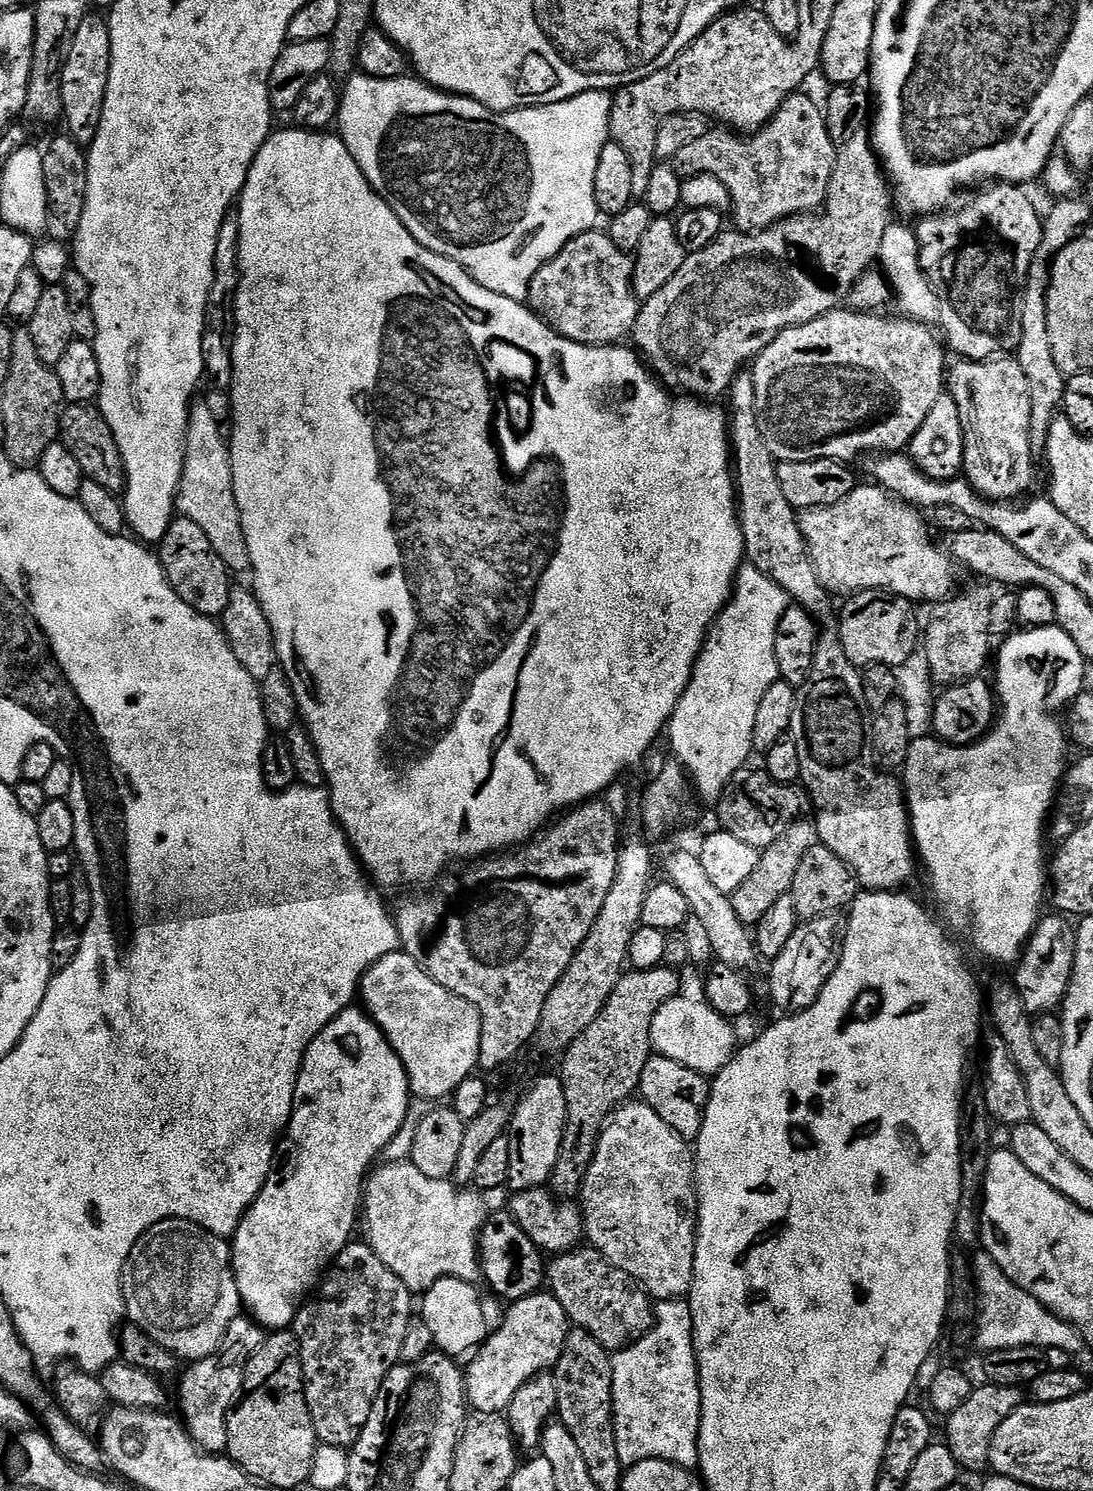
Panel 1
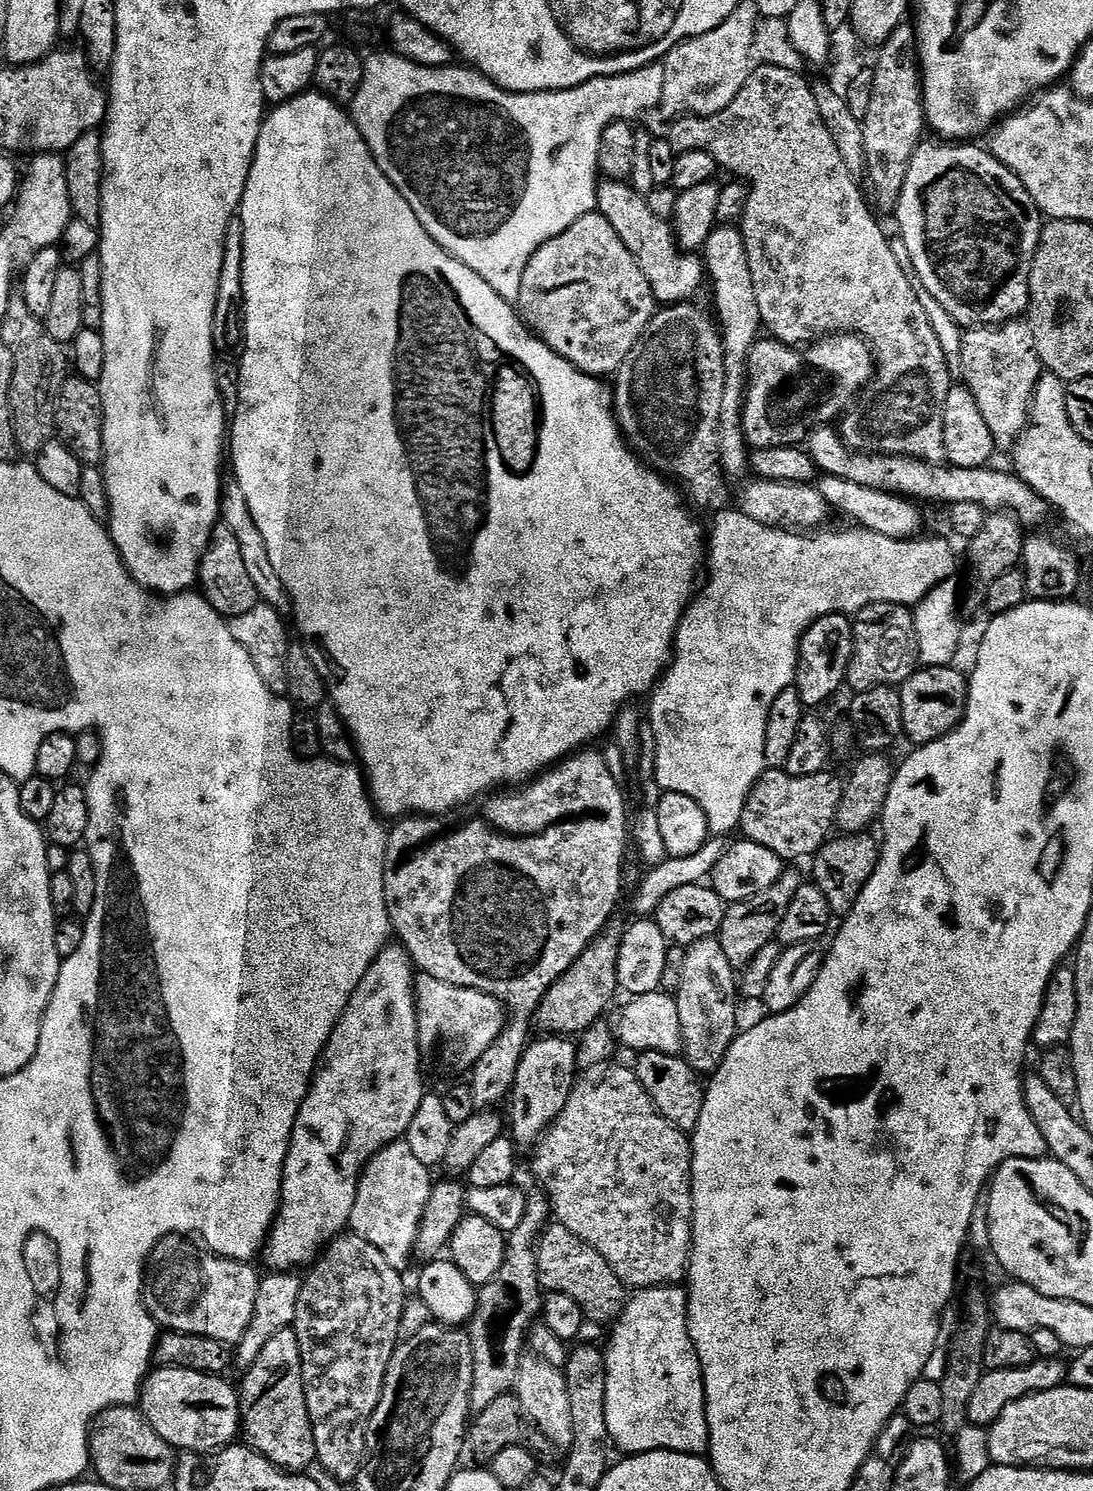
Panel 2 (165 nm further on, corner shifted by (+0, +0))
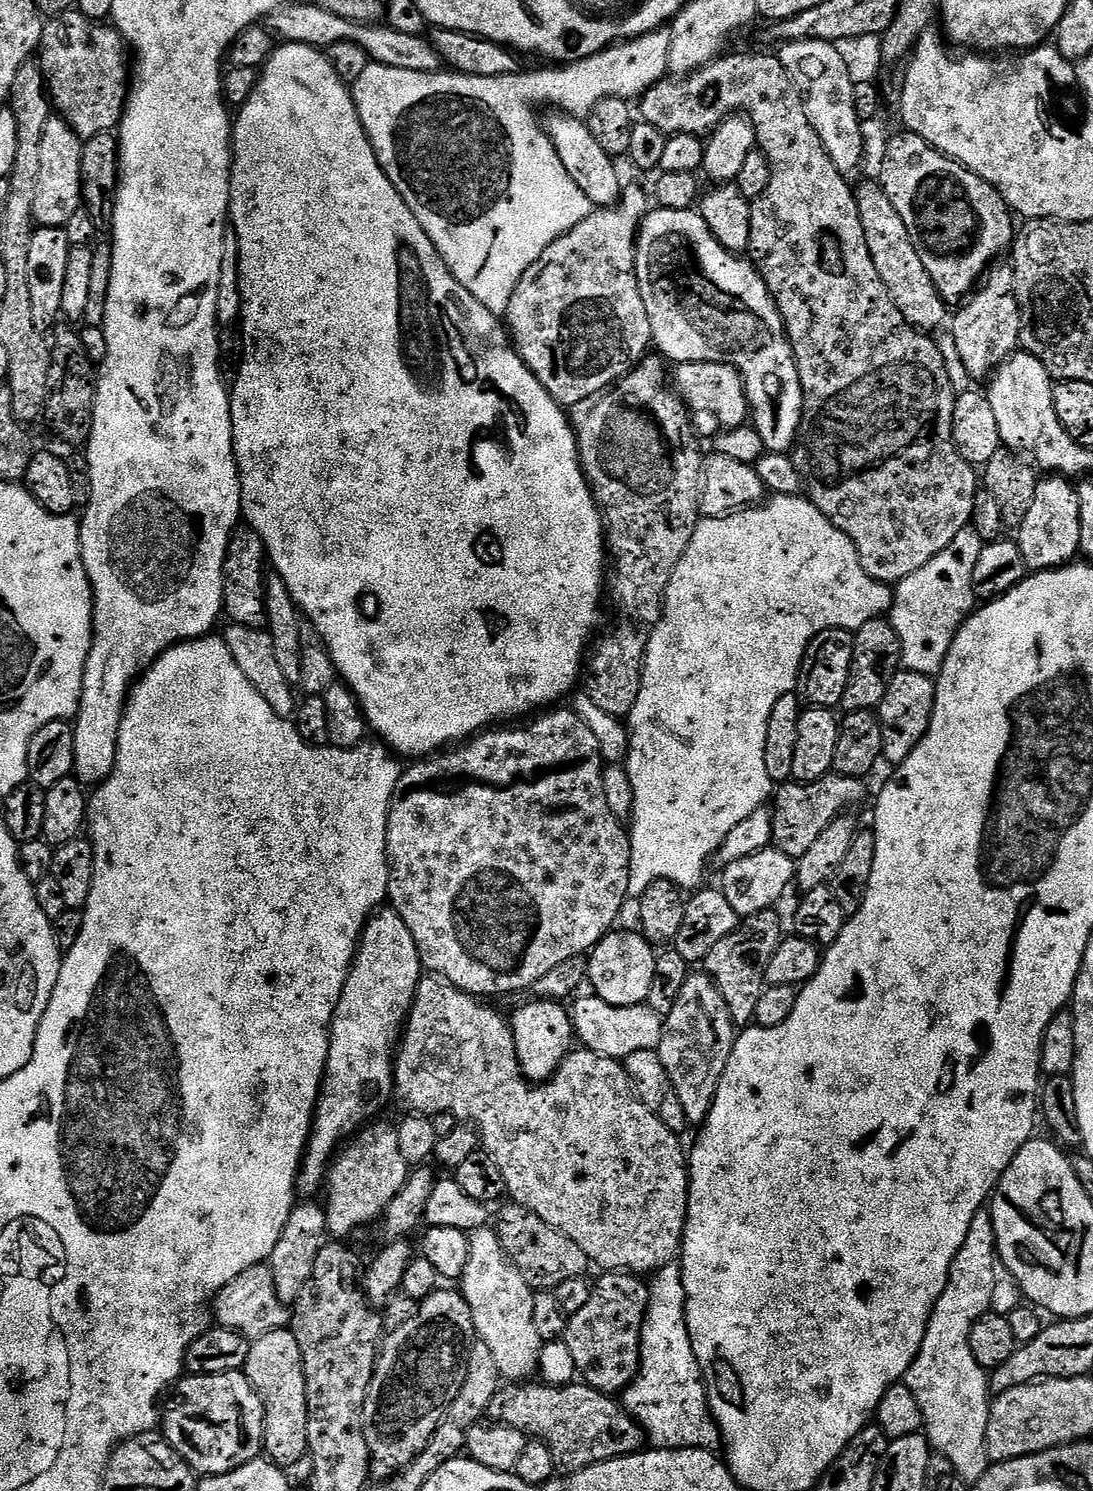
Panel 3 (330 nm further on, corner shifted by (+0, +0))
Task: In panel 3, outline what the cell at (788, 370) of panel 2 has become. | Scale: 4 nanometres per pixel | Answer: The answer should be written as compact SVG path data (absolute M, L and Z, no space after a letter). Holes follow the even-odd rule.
M731 363L677 364L674 368L674 391L684 401L684 407L692 417L693 429L701 437L712 438L721 430L729 432L735 428L741 428L749 419L750 409L744 380L740 376L739 369Z

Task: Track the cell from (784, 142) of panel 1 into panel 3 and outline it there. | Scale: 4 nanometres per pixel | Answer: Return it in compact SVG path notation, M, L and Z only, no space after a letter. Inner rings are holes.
M748 52L745 56L725 54L688 76L679 77L677 80L672 78L659 80L654 86L647 88L638 100L639 119L650 126L658 126L658 130L662 130L667 137L674 136L677 132L703 137L719 126L729 114L747 116L756 135L756 148L764 153L770 168L769 186L760 197L751 201L750 246L747 255L756 265L757 272L768 287L768 293L772 295L772 301L776 303L776 309L780 311L784 333L788 335L792 352L796 355L798 378L802 382L802 390L799 393L802 397L800 431L790 453L793 466L800 475L806 499L826 518L830 518L833 526L842 530L842 534L846 534L850 542L854 542L862 562L862 570L866 570L870 579L877 580L879 584L895 586L910 574L914 574L914 570L922 570L922 566L926 566L930 558L942 554L942 550L946 550L946 546L950 546L950 542L954 542L954 538L958 538L958 534L969 527L972 511L978 503L977 469L960 457L956 443L952 440L952 415L957 393L952 391L949 375L946 374L946 364L935 339L908 324L888 296L886 286L878 276L877 267L874 266L870 249L866 244L853 185L848 185L849 177L840 172L838 166L834 166L830 154L826 154L826 146L822 146L822 138L818 138L808 117L808 111L804 109L803 95L792 80L792 75L786 70L786 66L782 66L779 55L763 56L760 52Z

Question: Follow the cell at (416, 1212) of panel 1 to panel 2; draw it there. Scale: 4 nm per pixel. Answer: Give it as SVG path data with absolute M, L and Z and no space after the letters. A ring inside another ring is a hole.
M402 1139L374 1156L364 1167L358 1182L358 1194L350 1214L351 1231L366 1238L366 1242L377 1248L390 1266L401 1270L407 1269L408 1259L413 1259L419 1223L431 1196L434 1177L428 1171L429 1165L418 1162L407 1139Z

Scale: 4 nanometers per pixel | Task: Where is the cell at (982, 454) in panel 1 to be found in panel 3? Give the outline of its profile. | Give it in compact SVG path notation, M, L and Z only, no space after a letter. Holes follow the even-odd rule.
M1009 265L993 267L977 290L956 310L950 332L971 379L989 377L1019 347L1021 316L1013 290L1013 272Z

